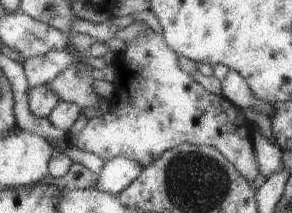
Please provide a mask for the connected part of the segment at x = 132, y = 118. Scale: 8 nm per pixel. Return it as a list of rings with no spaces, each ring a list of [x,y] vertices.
[[[148,26],[143,38],[126,42],[126,50],[118,53],[114,60],[118,71],[114,81],[117,86],[114,104],[102,117],[91,118],[83,129],[70,134],[70,144],[87,153],[97,154],[106,162],[124,155],[137,160],[144,168],[156,162],[167,150],[182,143],[206,145],[221,150],[250,182],[255,181],[260,169],[254,154],[252,122],[248,122],[244,112],[240,112],[239,106],[230,99],[221,94],[210,94],[202,84],[194,82],[191,74],[182,70],[180,57],[177,50],[166,42],[164,34],[158,34]]]

